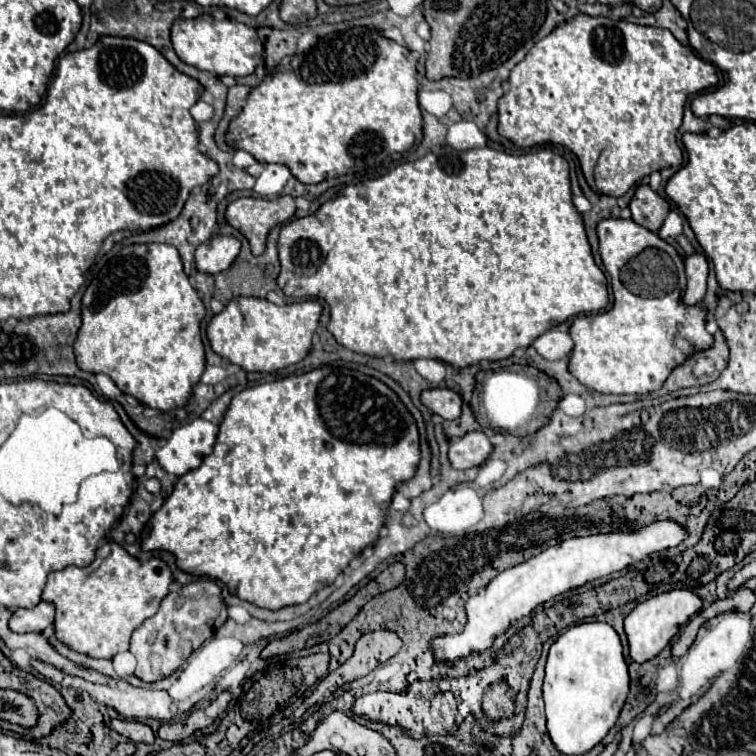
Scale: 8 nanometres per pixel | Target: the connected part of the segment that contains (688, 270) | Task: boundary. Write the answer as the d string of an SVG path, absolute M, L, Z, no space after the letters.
M693 253L685 261L685 275L687 275L687 291L683 297L685 305L695 305L701 303L705 297L705 287L707 287L707 259L705 255Z

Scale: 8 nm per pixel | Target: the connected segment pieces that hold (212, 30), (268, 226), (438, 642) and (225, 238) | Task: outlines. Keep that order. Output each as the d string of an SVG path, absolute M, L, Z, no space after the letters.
M199 15L197 19L177 19L171 29L171 41L181 61L217 75L245 77L251 75L259 63L263 63L263 43L257 37L257 31L233 19L217 21L211 15Z
M283 195L277 199L261 199L261 197L241 197L227 207L227 221L237 231L241 231L249 243L253 255L261 255L265 251L265 241L269 231L285 223L295 213L295 199L291 195Z
M657 521L639 531L615 531L599 533L589 537L573 537L561 541L559 545L547 547L539 555L501 571L483 591L469 597L465 603L467 623L461 633L455 635L437 635L429 643L429 651L437 663L457 665L461 659L467 659L475 653L483 653L493 647L493 641L503 635L513 621L529 615L537 605L543 605L565 591L583 587L587 581L611 575L625 569L631 563L645 559L653 551L663 551L677 547L687 537L685 529L673 521Z
M217 235L195 249L197 269L203 273L217 275L235 261L241 251L241 241L233 235Z

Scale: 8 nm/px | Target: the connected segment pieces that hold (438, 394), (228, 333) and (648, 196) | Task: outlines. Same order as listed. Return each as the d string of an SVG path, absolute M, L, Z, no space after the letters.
M427 389L421 393L421 401L427 409L441 415L443 419L459 419L463 399L451 389Z
M237 297L209 321L207 337L217 355L245 371L277 371L305 359L311 349L311 339L319 325L321 311L323 307L319 301L273 305L259 297Z
M643 183L637 187L635 197L629 203L629 209L633 213L635 223L657 233L669 213L669 201L657 195L649 185Z

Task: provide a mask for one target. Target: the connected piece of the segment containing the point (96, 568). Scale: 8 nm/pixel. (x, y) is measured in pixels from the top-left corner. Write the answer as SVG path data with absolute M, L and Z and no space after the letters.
M105 541L105 543L99 545L97 557L91 565L87 565L87 567L67 567L67 569L61 569L61 571L53 571L49 575L45 589L43 589L43 601L55 603L55 607L57 607L55 633L65 645L69 645L71 649L85 653L89 657L111 659L119 651L129 649L131 633L145 619L149 619L157 613L163 597L167 597L167 593L169 593L171 583L173 583L171 569L163 559L153 557L151 561L143 563L143 561L131 557L119 543Z

